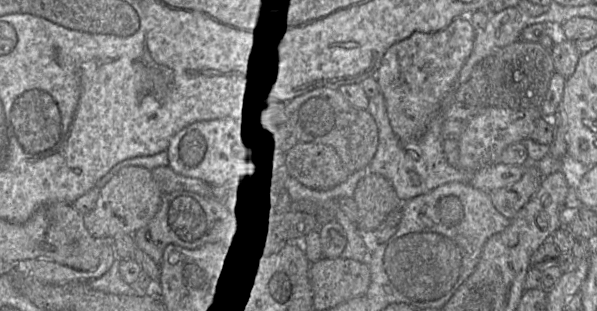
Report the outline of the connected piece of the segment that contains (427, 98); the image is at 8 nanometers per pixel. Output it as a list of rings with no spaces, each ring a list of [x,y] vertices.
[[[460,16],[442,30],[416,31],[393,44],[384,54],[374,77],[384,97],[391,128],[403,147],[418,142],[424,135],[432,116],[439,110],[442,99],[470,56],[474,40],[475,28],[469,17]]]

